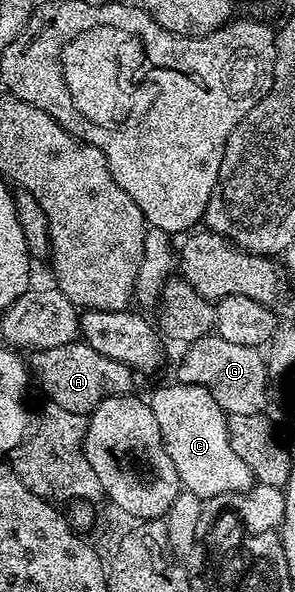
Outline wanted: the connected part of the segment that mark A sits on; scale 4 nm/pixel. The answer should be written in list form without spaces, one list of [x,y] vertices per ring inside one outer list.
[[[83,340],[32,351],[28,355],[27,365],[32,377],[41,381],[46,394],[44,397],[48,401],[59,404],[59,408],[67,408],[67,412],[86,416],[92,414],[99,404],[103,404],[103,400],[120,394],[132,395],[133,385],[138,378],[130,366],[119,364],[119,360],[111,360],[111,356],[103,356],[103,352],[95,352],[95,348],[91,348]]]

